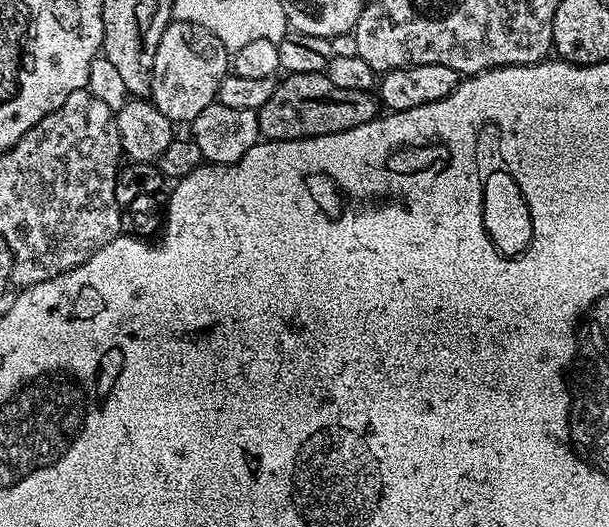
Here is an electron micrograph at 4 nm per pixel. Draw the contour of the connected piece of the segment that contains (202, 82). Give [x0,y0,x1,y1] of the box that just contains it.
[150,21,230,125]

